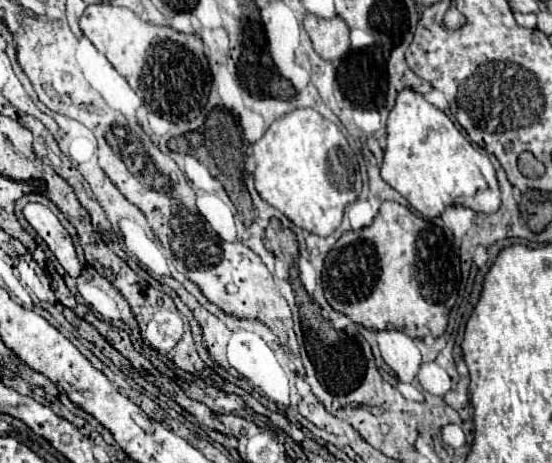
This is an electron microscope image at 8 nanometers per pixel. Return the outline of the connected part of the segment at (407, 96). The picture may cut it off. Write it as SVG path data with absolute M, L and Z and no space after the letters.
M411 89L399 93L389 113L381 177L429 219L441 217L451 205L463 205L475 213L495 213L501 205L501 191L489 157L477 151L443 111Z

